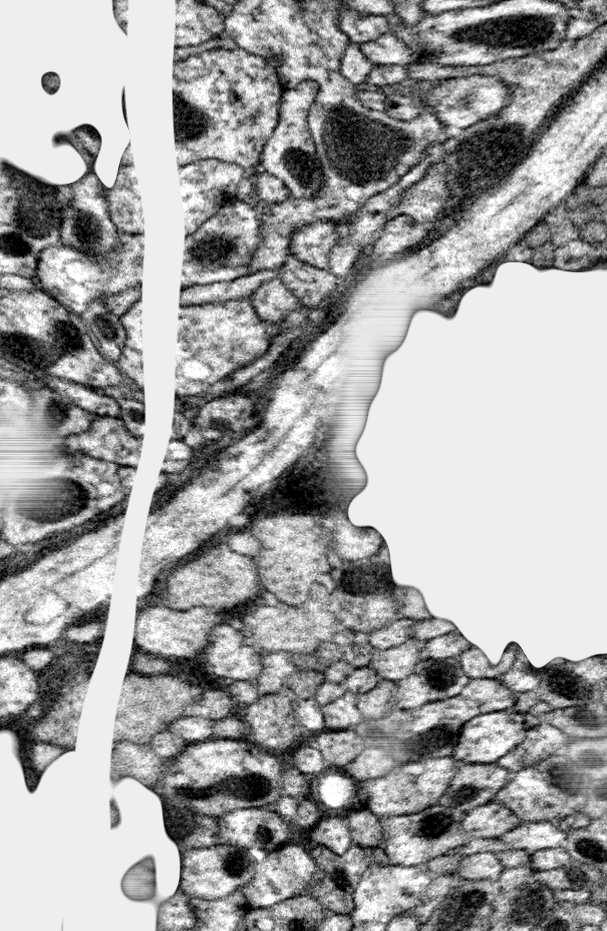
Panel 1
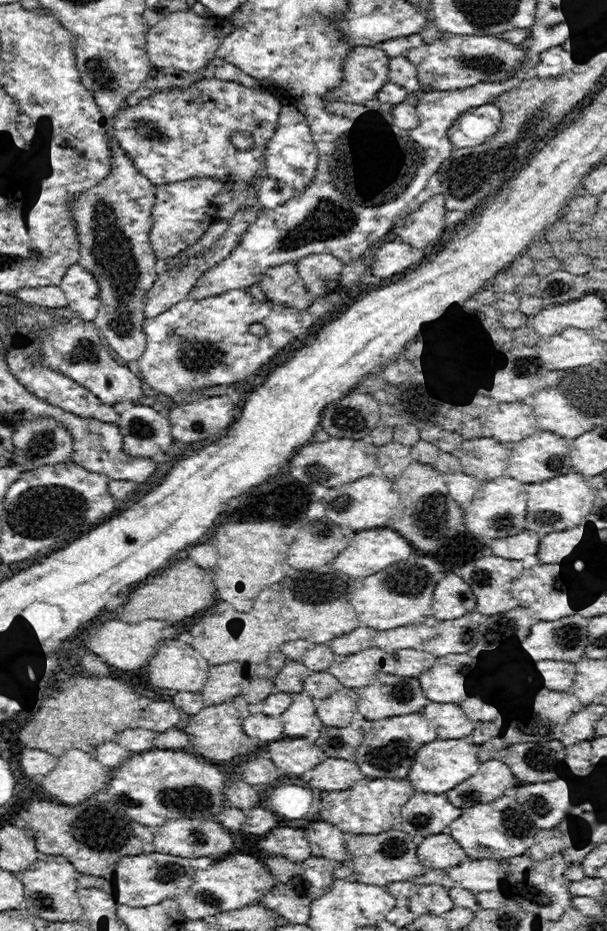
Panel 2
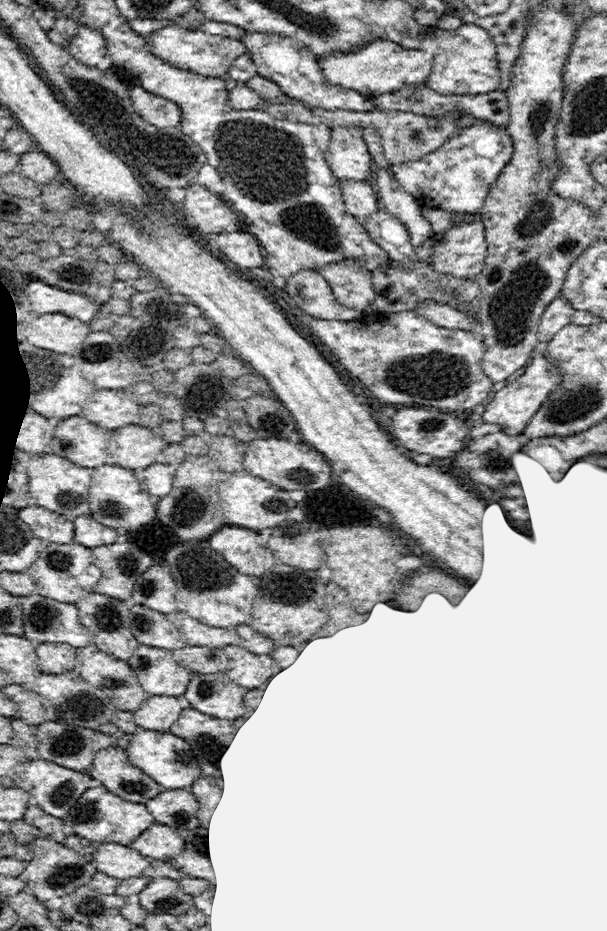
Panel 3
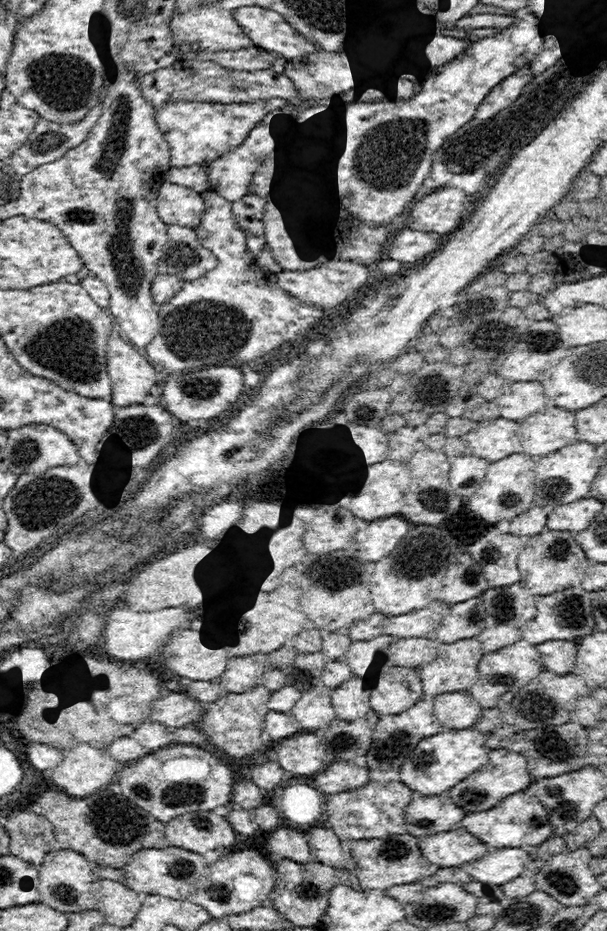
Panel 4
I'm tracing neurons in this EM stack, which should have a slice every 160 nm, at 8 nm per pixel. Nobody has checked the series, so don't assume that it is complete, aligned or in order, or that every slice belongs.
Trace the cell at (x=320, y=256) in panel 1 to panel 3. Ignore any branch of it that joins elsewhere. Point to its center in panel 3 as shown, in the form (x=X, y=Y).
(x=309, y=292)

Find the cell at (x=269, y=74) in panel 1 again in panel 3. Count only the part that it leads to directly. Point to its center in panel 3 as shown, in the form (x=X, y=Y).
(x=457, y=177)

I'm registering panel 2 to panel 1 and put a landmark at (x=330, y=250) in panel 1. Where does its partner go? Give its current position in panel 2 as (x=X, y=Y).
(x=325, y=271)

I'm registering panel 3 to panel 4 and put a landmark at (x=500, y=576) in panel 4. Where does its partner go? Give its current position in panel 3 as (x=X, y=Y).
(x=114, y=587)

